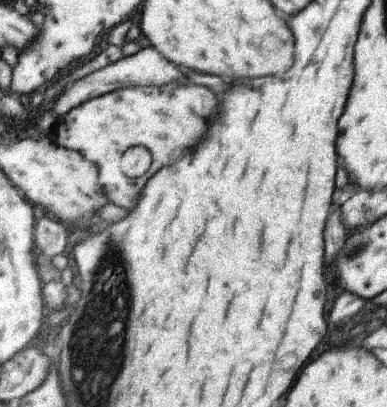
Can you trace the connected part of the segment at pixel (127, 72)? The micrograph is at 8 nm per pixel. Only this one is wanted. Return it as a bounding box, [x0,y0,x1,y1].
[51,43,187,120]

